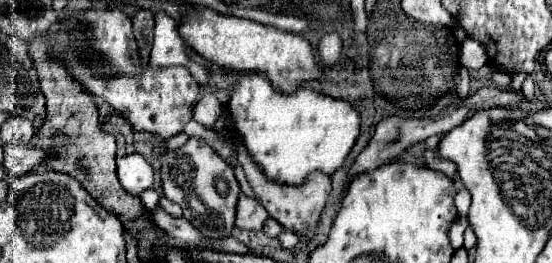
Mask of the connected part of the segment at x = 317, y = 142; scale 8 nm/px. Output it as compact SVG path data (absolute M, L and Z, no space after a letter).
M255 73L239 75L239 85L235 85L229 101L229 113L233 115L231 133L243 137L243 141L247 143L249 155L257 161L259 169L269 179L285 185L299 185L305 179L305 175L317 169L321 169L327 175L337 171L343 165L347 153L351 151L359 135L359 115L347 101L321 95L313 89L299 89L297 93L283 95L275 91L263 75L255 75Z

